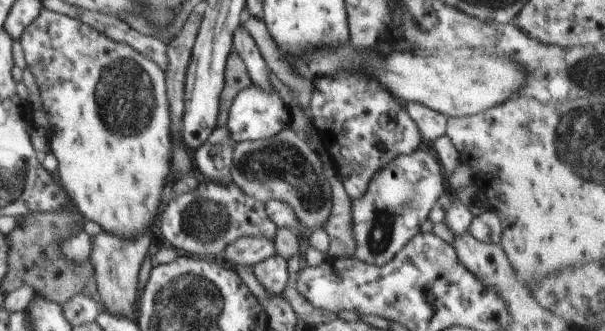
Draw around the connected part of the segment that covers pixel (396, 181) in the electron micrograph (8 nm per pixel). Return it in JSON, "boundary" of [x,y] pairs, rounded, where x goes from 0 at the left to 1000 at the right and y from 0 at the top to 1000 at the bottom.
{"boundary":[[[688,453],[676,468],[653,474],[646,492],[630,505],[590,607],[580,613],[583,713],[587,722],[585,779],[618,804],[646,792],[686,710],[696,680],[721,640],[721,610],[736,586],[740,538],[716,468]]]}

